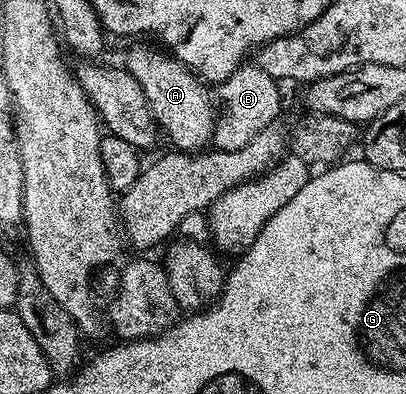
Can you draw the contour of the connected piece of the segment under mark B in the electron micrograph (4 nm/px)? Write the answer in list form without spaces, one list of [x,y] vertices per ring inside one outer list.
[[[244,63],[234,70],[226,80],[217,84],[217,100],[220,112],[217,116],[212,145],[215,150],[241,150],[246,143],[250,143],[259,131],[273,124],[282,105],[279,82],[268,73],[262,71],[254,63]]]

